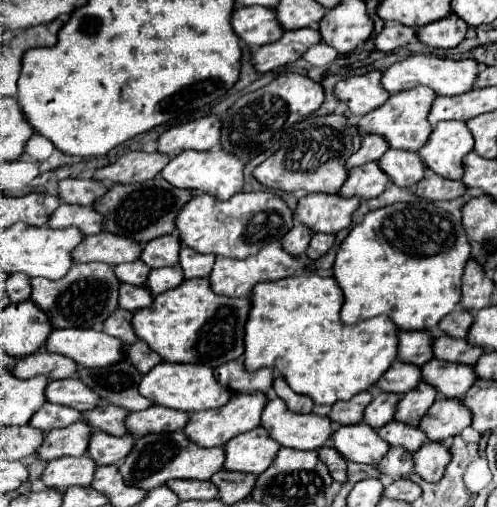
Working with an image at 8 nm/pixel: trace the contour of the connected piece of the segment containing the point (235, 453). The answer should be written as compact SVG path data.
M257 427L249 433L241 433L233 437L225 445L225 467L229 471L243 471L261 475L275 459L281 445L271 439L269 431Z

